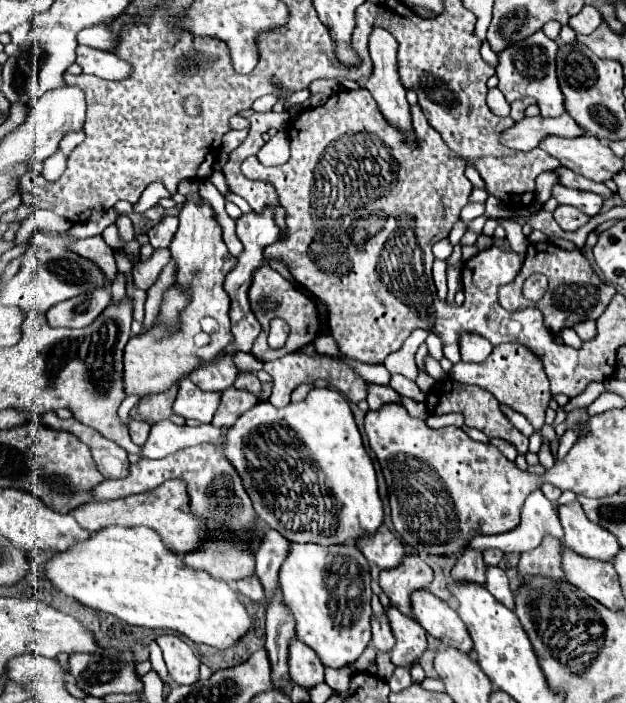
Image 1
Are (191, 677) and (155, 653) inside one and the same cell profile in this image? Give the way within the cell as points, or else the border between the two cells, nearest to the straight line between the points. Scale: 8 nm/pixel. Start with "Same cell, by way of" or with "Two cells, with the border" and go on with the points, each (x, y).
Two cells, with the border (155, 642), (160, 646), (160, 649), (162, 650), (164, 663), (166, 664), (169, 673), (169, 678), (171, 679), (172, 683)

